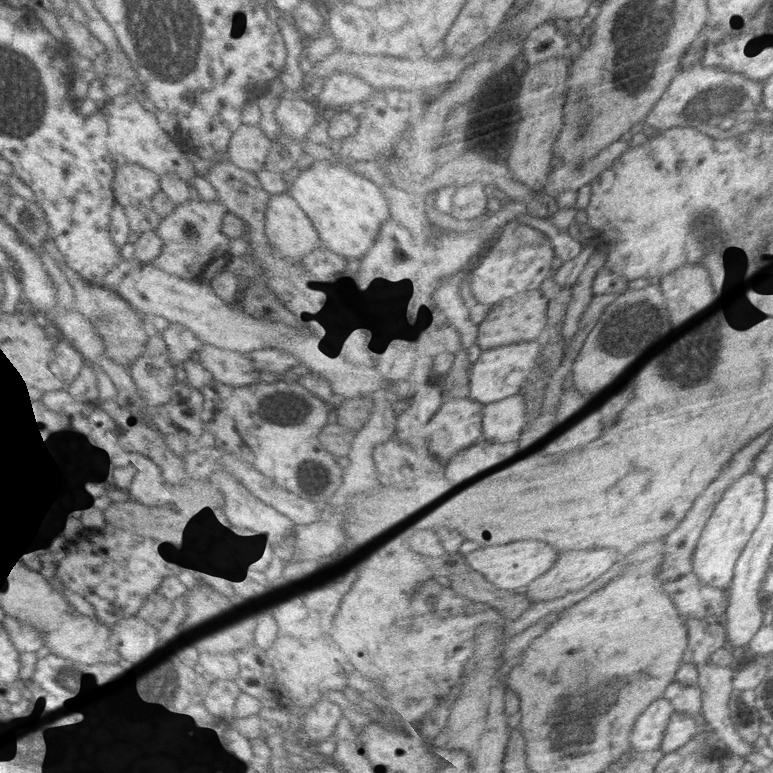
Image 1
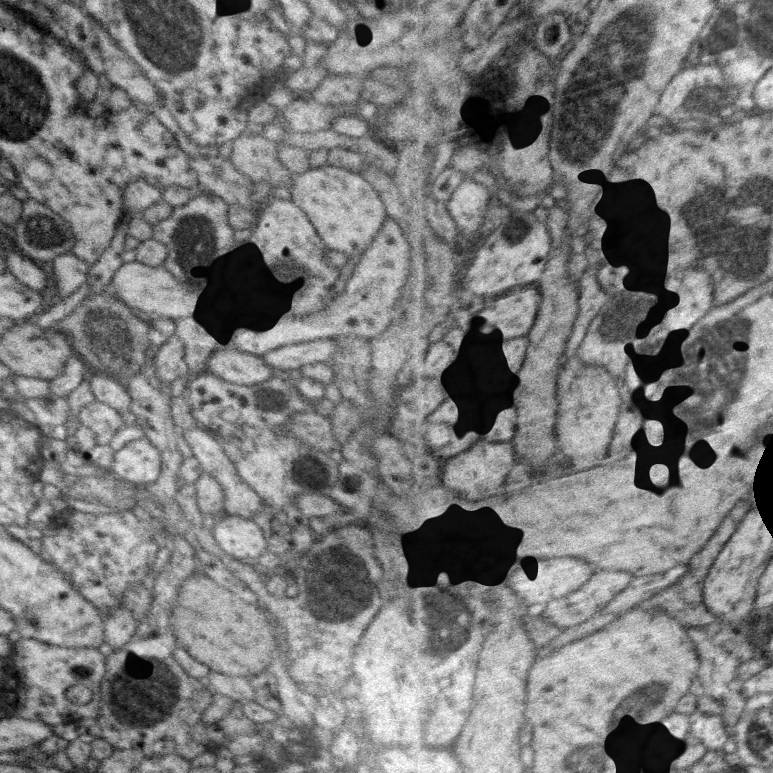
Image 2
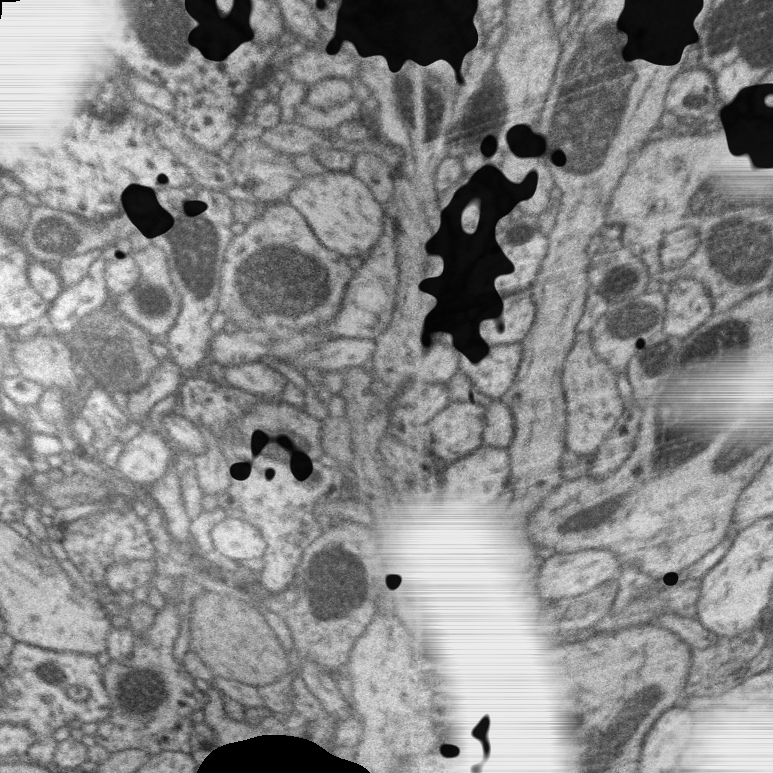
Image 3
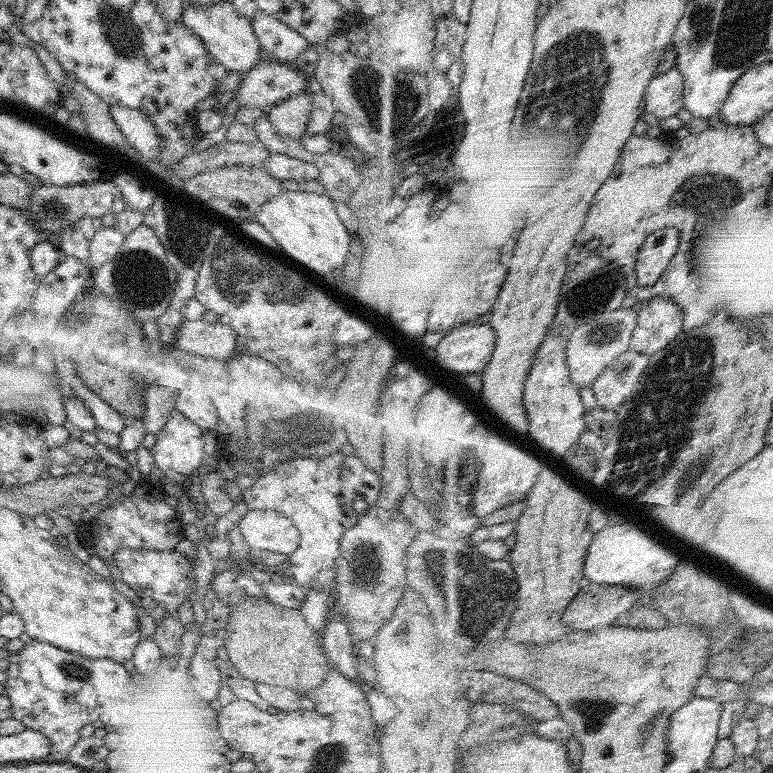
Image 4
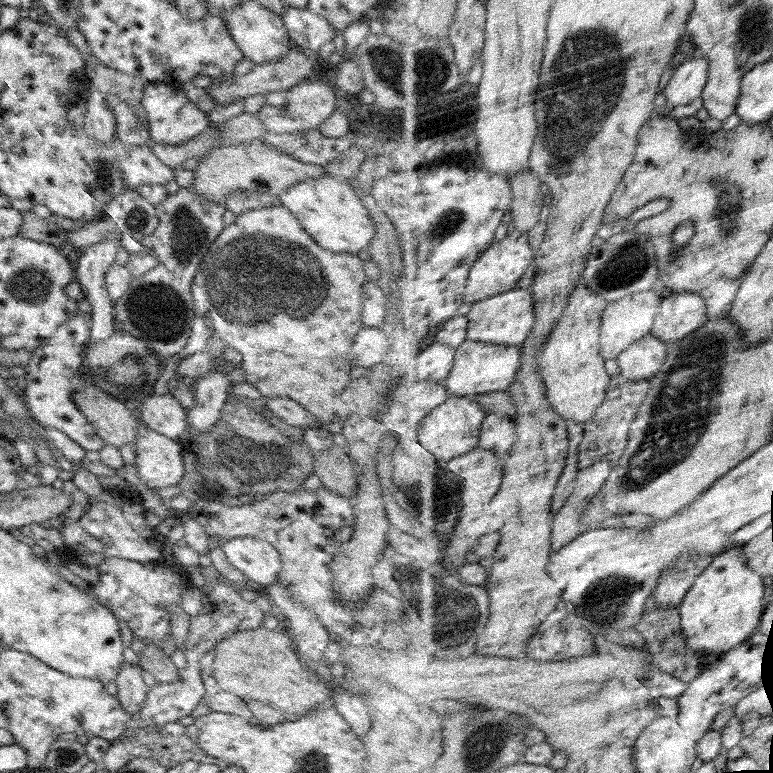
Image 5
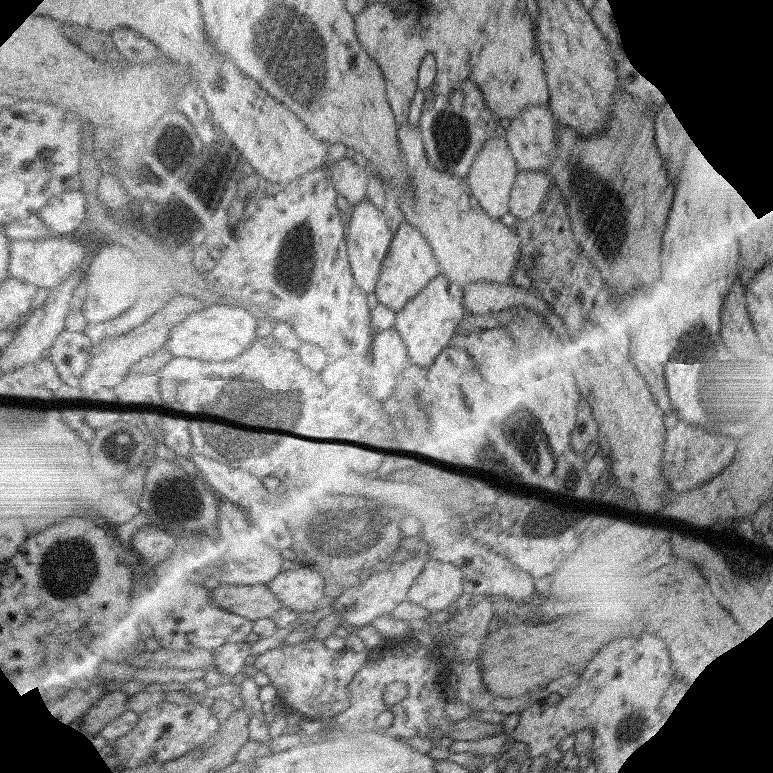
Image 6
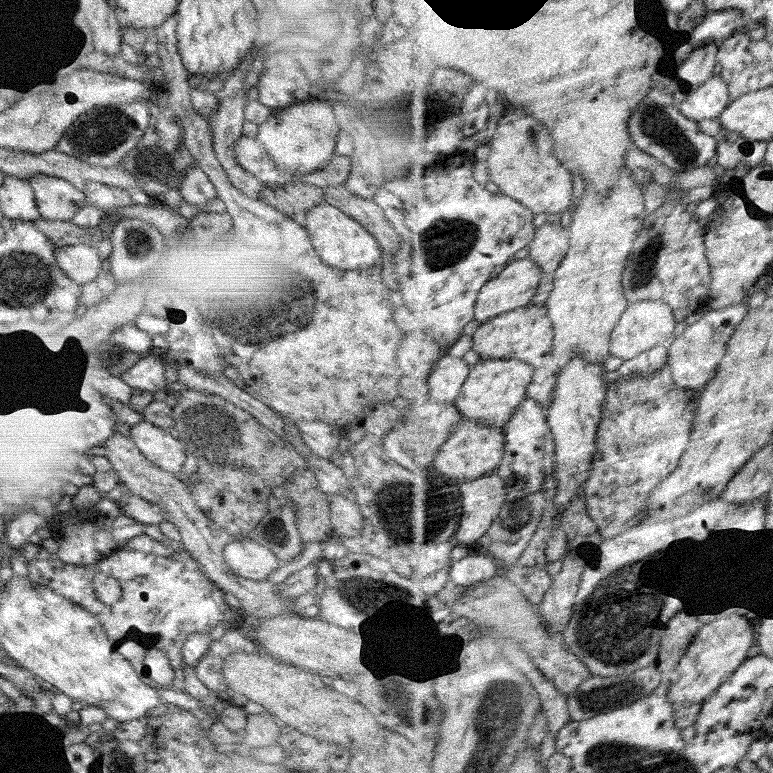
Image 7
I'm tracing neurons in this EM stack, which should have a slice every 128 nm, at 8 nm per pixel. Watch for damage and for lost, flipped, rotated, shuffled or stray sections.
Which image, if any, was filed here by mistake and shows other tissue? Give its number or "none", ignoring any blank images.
none

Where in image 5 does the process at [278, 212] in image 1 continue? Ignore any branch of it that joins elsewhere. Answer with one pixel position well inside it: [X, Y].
[289, 312]

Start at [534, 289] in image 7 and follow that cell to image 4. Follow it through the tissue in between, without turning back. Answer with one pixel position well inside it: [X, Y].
[474, 293]

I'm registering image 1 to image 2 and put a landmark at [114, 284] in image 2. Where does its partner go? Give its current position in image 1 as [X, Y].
[111, 284]

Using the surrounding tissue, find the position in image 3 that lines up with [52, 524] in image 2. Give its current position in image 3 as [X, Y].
[52, 524]

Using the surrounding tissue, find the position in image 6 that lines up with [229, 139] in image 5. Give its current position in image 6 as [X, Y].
[83, 353]

